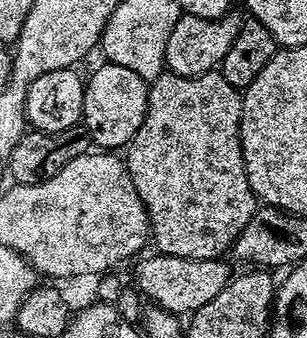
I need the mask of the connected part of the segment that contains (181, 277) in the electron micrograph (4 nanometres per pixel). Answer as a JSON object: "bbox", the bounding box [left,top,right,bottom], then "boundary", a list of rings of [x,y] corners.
{"bbox":[135,254,234,314],"boundary":[[[151,254],[136,268],[135,287],[145,297],[148,296],[153,305],[165,308],[175,314],[191,314],[206,306],[210,298],[222,294],[228,281],[234,276],[234,270],[227,264],[227,259],[195,260],[194,258],[178,258],[163,254]]]}

